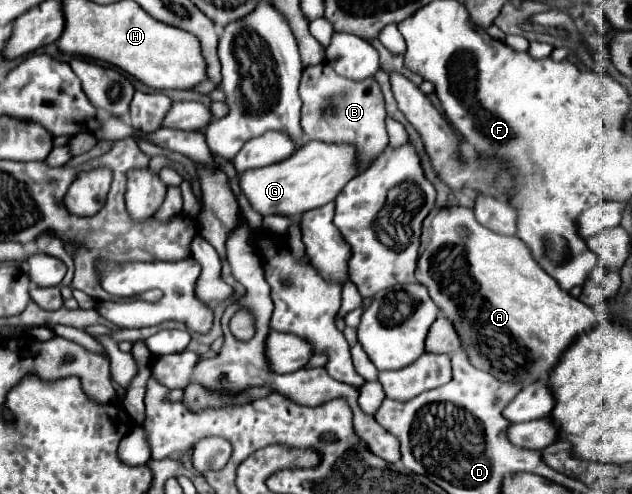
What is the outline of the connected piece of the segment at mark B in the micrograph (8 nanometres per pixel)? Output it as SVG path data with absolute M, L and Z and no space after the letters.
M319 62L317 66L303 70L299 96L303 100L301 128L307 140L355 144L359 150L361 168L371 166L377 154L389 144L385 130L385 98L375 78L367 78L365 82L351 82L349 78L341 78L329 66L329 62Z

